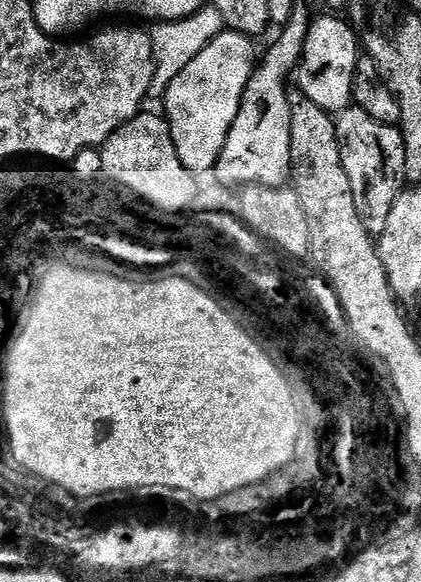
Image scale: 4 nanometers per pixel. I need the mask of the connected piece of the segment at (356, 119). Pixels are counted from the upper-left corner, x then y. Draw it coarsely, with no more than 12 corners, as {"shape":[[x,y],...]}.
{"shape":[[335,120],[359,217],[379,237],[405,183],[401,128]]}

